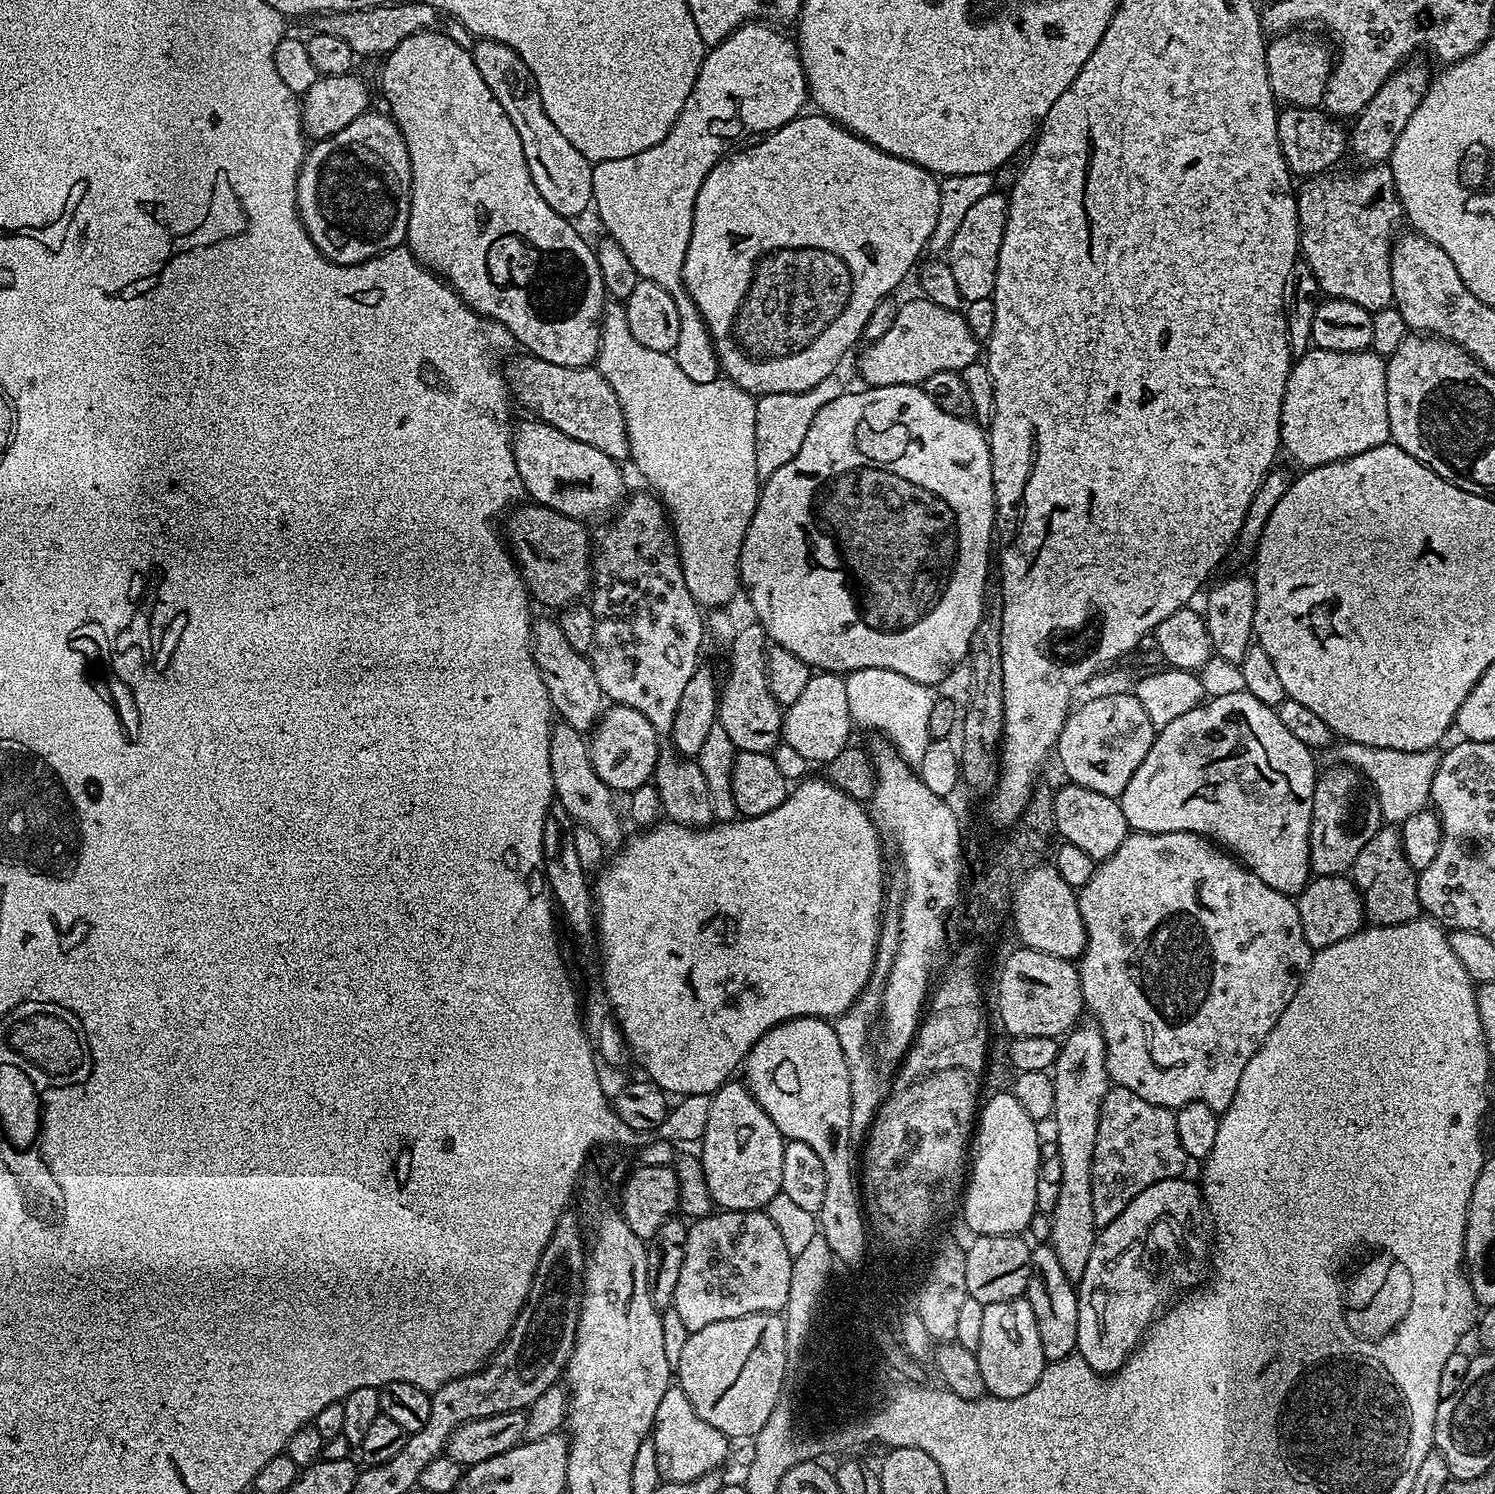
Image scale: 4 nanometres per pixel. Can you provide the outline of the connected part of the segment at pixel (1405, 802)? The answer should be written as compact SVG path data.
M1340 742L1331 749L1330 754L1336 759L1333 761L1337 765L1355 768L1368 781L1376 794L1380 815L1389 825L1399 826L1406 818L1410 818L1410 814L1418 814L1429 807L1432 779L1440 765L1439 751L1407 752Z

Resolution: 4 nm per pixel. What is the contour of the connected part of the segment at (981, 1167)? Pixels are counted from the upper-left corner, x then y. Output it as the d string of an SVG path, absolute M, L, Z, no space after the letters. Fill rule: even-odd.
M1011 1091L996 1092L988 1101L986 1100L983 1101L982 1107L979 1109L974 1135L970 1143L970 1171L967 1173L966 1187L962 1192L964 1220L968 1223L969 1230L976 1236L1014 1236L1025 1231L1023 1228L1031 1222L1032 1215L1036 1212L1036 1191L1040 1188L1040 1136L1036 1133L1038 1124L1037 1121L1030 1118L1030 1114L1026 1114L1026 1110L1022 1110L1021 1104L1018 1103L1018 1098L1014 1098Z

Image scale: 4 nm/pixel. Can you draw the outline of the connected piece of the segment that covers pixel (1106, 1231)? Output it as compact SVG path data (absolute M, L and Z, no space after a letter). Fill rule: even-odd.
M1177 1178L1174 1180L1154 1182L1154 1186L1146 1186L1146 1190L1142 1190L1142 1194L1138 1194L1138 1198L1134 1198L1130 1201L1126 1206L1126 1210L1122 1210L1122 1214L1118 1214L1118 1218L1114 1218L1114 1222L1110 1222L1105 1228L1101 1228L1097 1231L1094 1250L1090 1250L1090 1259L1086 1262L1086 1270L1078 1282L1078 1291L1076 1294L1076 1301L1078 1302L1078 1338L1076 1339L1076 1352L1095 1372L1111 1374L1119 1370L1128 1360L1128 1355L1135 1350L1136 1345L1143 1341L1146 1335L1146 1329L1151 1325L1153 1320L1157 1319L1161 1309L1173 1298L1195 1289L1197 1285L1201 1283L1199 1280L1202 1279L1203 1276L1205 1279L1206 1244L1204 1248L1204 1220L1206 1224L1204 1197L1199 1187L1197 1187L1193 1181L1191 1184L1188 1178Z

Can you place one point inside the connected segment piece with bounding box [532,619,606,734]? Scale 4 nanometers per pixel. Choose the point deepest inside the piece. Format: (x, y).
(576, 698)

